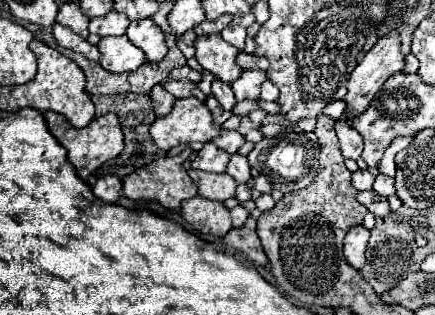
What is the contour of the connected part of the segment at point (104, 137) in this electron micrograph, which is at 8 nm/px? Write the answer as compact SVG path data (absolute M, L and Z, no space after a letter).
M46 112L44 114L48 130L52 132L52 136L68 150L68 160L74 164L76 174L86 180L94 170L98 170L104 162L116 158L122 148L124 148L124 134L120 128L120 120L116 114L104 114L100 118L94 118L86 128L74 128L68 124L66 118L62 118L56 112Z

